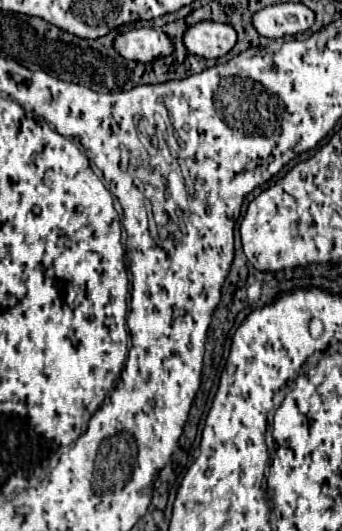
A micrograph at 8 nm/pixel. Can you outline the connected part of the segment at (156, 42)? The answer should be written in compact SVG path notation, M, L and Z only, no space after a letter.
M153 27L123 31L115 37L113 47L121 57L141 61L141 63L149 63L157 57L165 57L173 49L171 41L165 35L157 33Z

